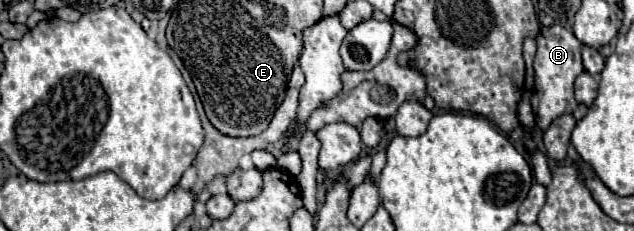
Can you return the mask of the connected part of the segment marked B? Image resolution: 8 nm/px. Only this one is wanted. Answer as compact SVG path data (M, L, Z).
M559 24L541 28L541 32L537 36L535 92L531 98L531 106L533 106L535 120L543 132L549 128L549 124L555 118L559 118L563 114L573 114L577 108L577 100L573 96L573 82L583 72L581 48L583 48L583 44L575 38L575 34Z

